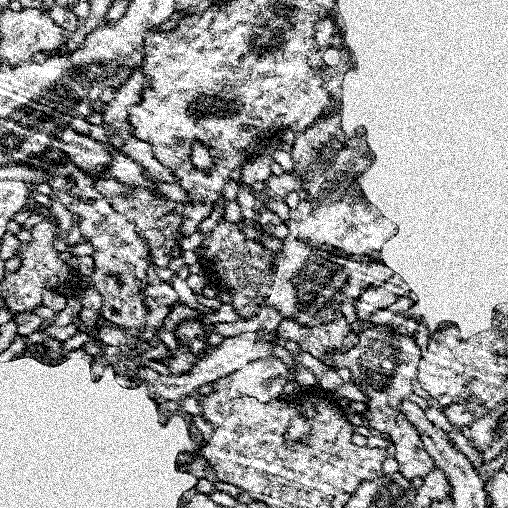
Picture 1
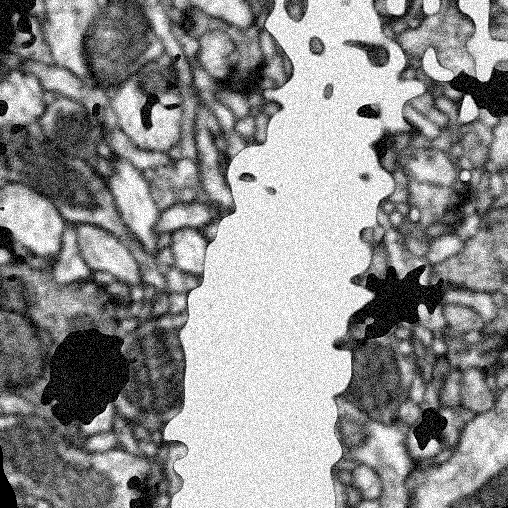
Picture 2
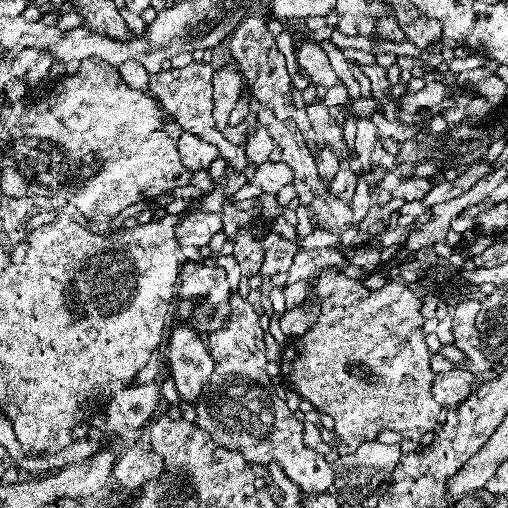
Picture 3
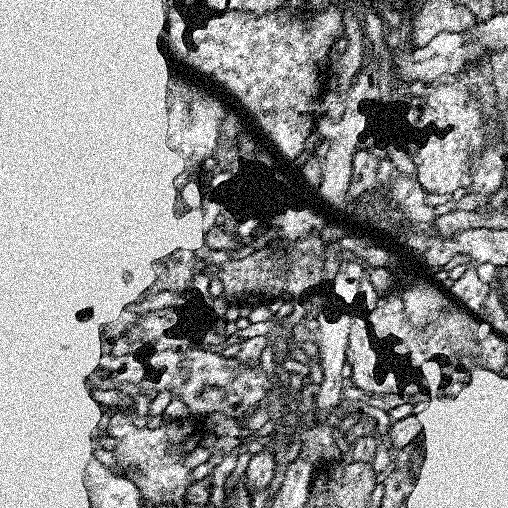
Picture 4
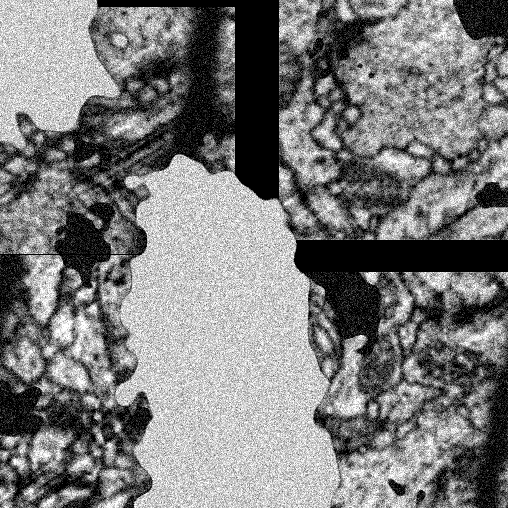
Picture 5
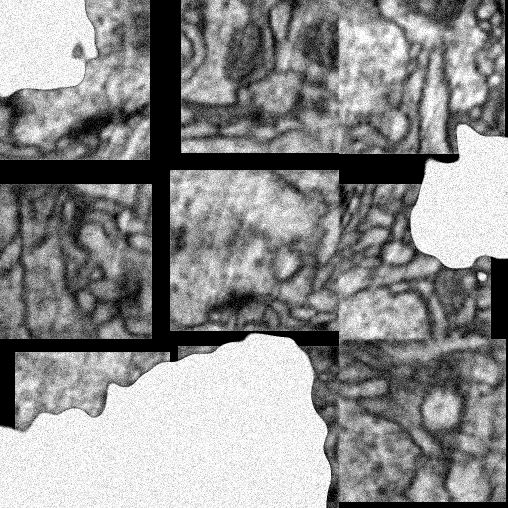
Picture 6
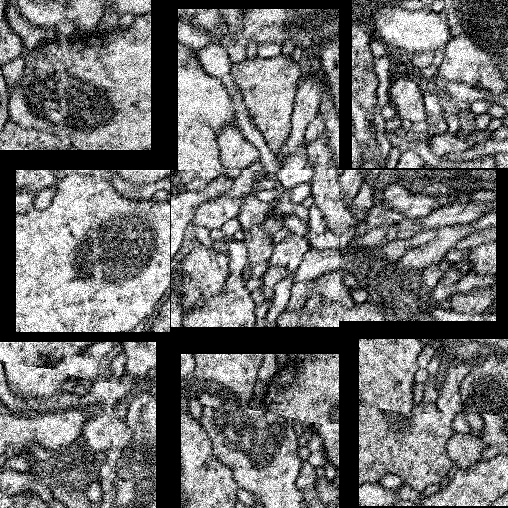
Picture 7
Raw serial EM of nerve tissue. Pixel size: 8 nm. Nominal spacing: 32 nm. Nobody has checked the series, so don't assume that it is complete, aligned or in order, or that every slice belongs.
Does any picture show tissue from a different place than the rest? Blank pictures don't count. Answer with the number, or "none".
2

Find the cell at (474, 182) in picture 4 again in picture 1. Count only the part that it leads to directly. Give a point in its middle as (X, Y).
(459, 415)

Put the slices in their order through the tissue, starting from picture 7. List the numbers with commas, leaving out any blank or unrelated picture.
7, 3, 5, 6, 1, 4

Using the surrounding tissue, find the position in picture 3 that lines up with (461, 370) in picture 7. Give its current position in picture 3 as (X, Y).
(472, 309)

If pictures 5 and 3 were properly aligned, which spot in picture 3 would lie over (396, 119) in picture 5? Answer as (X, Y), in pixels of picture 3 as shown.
(361, 414)

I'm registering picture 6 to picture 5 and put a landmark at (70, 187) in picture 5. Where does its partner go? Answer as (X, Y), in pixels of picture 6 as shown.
(360, 417)

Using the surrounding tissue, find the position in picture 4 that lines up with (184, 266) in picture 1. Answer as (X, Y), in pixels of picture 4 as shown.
(237, 320)

